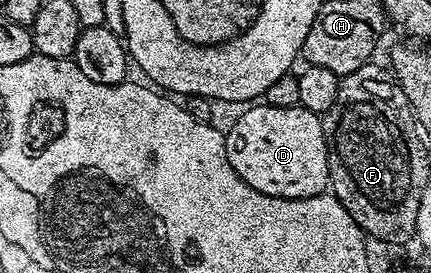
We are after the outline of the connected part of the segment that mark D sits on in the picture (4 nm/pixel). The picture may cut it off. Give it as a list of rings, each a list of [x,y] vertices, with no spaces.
[[[257,104],[249,107],[225,133],[225,154],[235,175],[239,175],[243,183],[255,187],[255,191],[272,197],[318,197],[320,193],[326,192],[329,184],[329,152],[321,130],[322,118],[300,107],[284,109]]]

